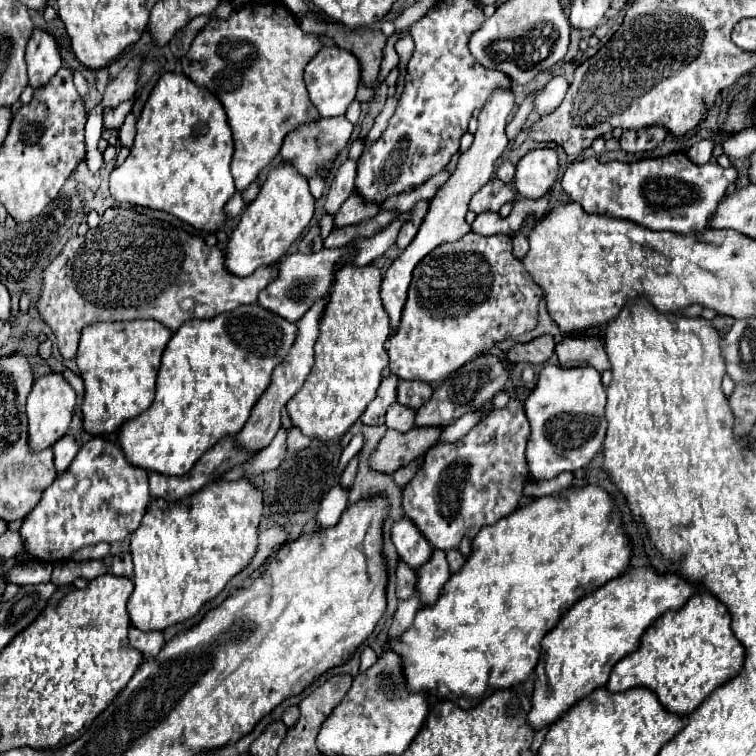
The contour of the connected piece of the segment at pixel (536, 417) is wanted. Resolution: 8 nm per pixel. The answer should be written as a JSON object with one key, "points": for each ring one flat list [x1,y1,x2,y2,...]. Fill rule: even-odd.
{"points":[[546,366,538,374,538,384,528,394,524,410,530,422,530,440,526,444,526,462,530,476,538,480,554,478,560,472,574,472,584,468,602,448,606,436,606,390,600,382,598,370],[570,420,574,426,570,426]]}

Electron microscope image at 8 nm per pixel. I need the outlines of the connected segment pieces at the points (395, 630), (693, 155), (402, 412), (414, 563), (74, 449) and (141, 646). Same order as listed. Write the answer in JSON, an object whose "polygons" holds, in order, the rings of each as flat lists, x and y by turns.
{"polygons":[[[416,588,412,600,398,600,398,610,394,614,394,620,392,620,392,628,390,628,390,636,388,638,398,638,414,620,414,614,416,610,420,608,420,592]],[[702,140,694,144,686,154,690,160,694,160,694,164,706,164,712,160,712,148,714,148,712,140]],[[396,402,390,406,390,410,386,414,386,426,394,428,398,432,408,432,414,428,414,416,416,416,416,412,412,408]],[[400,518,398,522,394,522,390,536,398,554,402,556,402,560,406,560,406,564,410,564,410,568,420,568,430,560,432,546,418,532,418,528,410,524,408,518]],[[62,436,62,440,58,440,54,446,52,446,52,450,54,450,54,464,56,464,56,470,58,472,64,472,70,464,72,464,72,460,76,458,76,454,78,454,78,444,76,444,76,440,72,438,72,436]],[[130,628,128,642,134,650,138,650,144,658,154,658,164,644,162,632,140,632,138,628]]]}

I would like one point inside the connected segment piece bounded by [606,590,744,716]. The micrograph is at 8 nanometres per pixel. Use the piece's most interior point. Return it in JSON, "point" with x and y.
{"point":[685,654]}

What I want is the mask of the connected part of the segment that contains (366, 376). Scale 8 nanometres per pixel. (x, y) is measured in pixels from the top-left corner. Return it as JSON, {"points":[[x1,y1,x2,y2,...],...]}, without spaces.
{"points":[[346,264,346,268,340,268,336,272,336,282,332,284,330,300,326,302,326,312,320,324,320,334,314,344,314,352,316,352,314,370,306,378,304,386,286,404,286,410,290,412,294,426,300,428,302,434,308,438,318,438,318,440,342,438,348,432,348,428,362,416,366,406,376,398,376,390,380,386,380,372,388,364,384,342,390,336,390,318,380,300,380,284,382,284,382,272,374,264,362,268,354,264]]}

